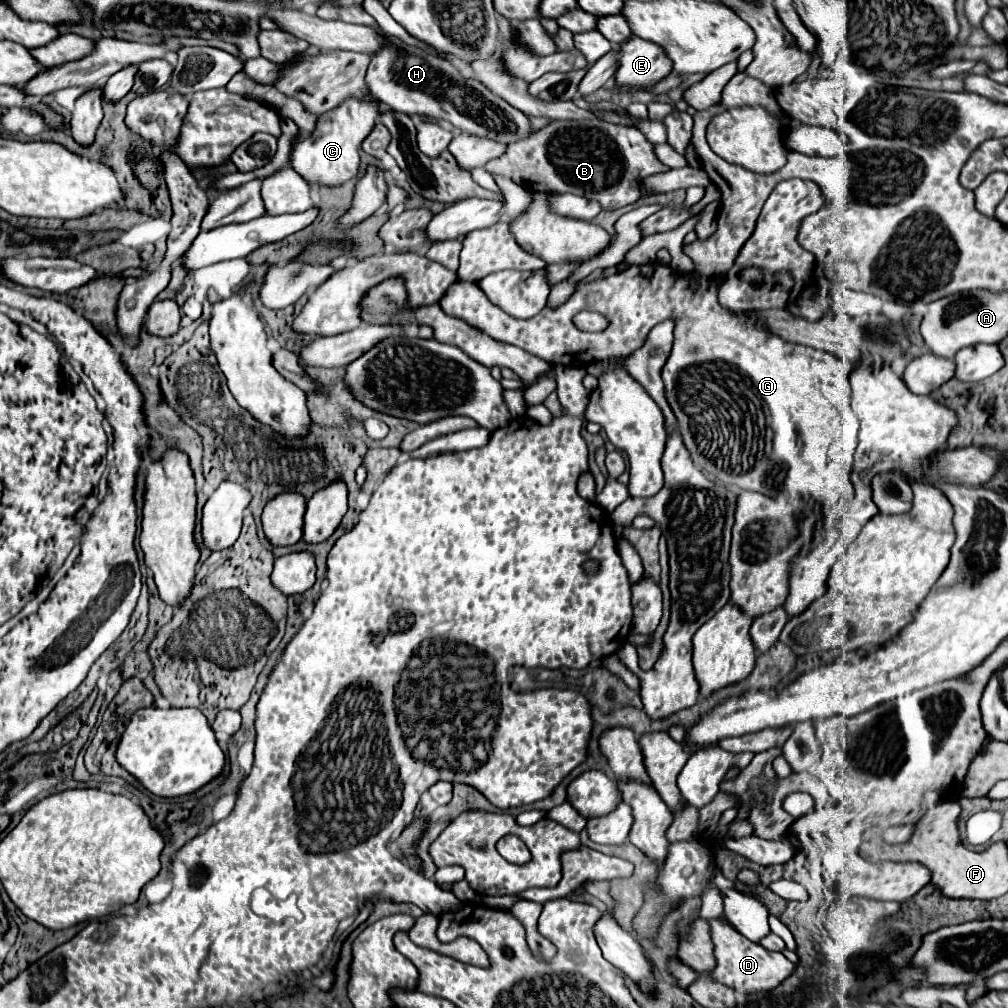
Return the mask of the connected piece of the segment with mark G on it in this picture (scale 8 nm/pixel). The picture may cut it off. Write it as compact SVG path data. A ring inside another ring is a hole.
M506 222L470 232L462 244L458 276L442 264L414 252L370 256L354 266L346 266L334 272L310 296L292 328L310 336L336 336L358 328L364 322L360 302L368 288L392 276L402 276L412 282L412 292L406 290L409 301L403 308L436 304L448 290L442 298L442 310L448 316L460 318L492 338L506 340L550 364L572 368L584 366L584 362L590 364L617 355L628 356L644 344L648 332L659 322L676 320L674 346L662 368L662 380L668 404L678 418L684 446L692 454L692 462L700 470L714 472L722 482L744 490L776 496L780 484L790 484L792 492L816 500L822 506L822 528L794 560L790 594L784 602L786 612L792 618L826 592L826 578L832 564L872 518L872 514L868 514L868 502L856 506L854 486L850 482L852 454L858 444L858 420L850 410L852 364L844 364L830 352L790 344L754 326L754 320L738 314L734 316L718 304L716 284L720 280L710 280L704 288L696 288L688 274L684 276L658 262L628 266L604 280L576 284L572 298L560 308L550 310L544 308L550 286L568 278L578 264L550 264L548 270L544 270L546 262L526 254L516 244ZM582 310L602 314L608 320L608 328L598 334L578 330L574 326L574 316ZM508 314L530 320L514 320ZM806 566L812 572L810 580L806 580Z

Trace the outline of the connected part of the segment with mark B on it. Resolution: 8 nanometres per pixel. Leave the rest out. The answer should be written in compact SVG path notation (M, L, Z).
M556 120L544 126L542 130L534 132L534 136L520 140L516 144L510 144L506 152L490 160L484 166L484 170L496 176L512 178L516 184L520 184L530 192L542 192L542 194L570 192L570 194L578 194L588 200L600 202L604 210L616 210L642 198L640 184L646 176L658 174L668 168L658 162L658 158L654 156L654 146L636 128L618 126L618 124L600 122L600 120Z

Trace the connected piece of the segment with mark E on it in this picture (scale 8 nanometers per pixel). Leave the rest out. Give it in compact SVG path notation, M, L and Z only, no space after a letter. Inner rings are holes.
M632 36L618 48L618 68L614 74L616 86L628 88L652 88L664 80L672 70L672 62L666 52L648 40Z

